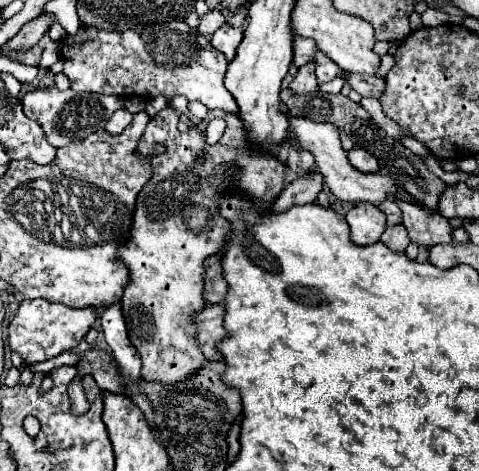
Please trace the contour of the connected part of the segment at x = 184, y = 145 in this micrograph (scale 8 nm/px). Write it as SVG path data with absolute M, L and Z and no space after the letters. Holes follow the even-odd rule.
M167 105L147 123L143 137L137 143L137 155L141 159L149 157L155 143L165 143L167 153L151 157L151 169L153 169L151 179L147 181L147 185L139 193L139 199L135 201L129 239L125 241L123 247L119 247L119 259L123 259L123 263L127 263L127 269L131 271L131 283L127 283L127 289L123 291L123 301L121 301L129 339L135 345L135 349L139 351L141 363L143 363L141 375L147 381L151 379L151 381L161 381L161 383L177 383L181 379L187 379L201 365L207 363L203 359L199 343L195 341L195 323L191 321L191 315L195 311L201 311L205 305L203 297L201 297L203 275L205 275L203 261L209 255L215 255L223 249L225 237L229 231L229 223L219 215L219 209L217 209L219 195L225 189L237 185L239 189L243 187L243 191L255 203L267 205L267 203L275 201L277 195L283 191L285 171L287 171L285 163L281 163L277 157L251 149L243 135L243 123L227 111L219 111L219 109L209 111L207 119L203 119L199 125L191 125L187 133L181 133L177 129L179 119L181 119L181 113L177 109L173 109L171 105ZM213 117L223 117L227 127L225 127L225 133L219 143L207 145L205 143L205 125ZM199 147L203 147L207 151L205 163L195 163L195 155L199 153Z

